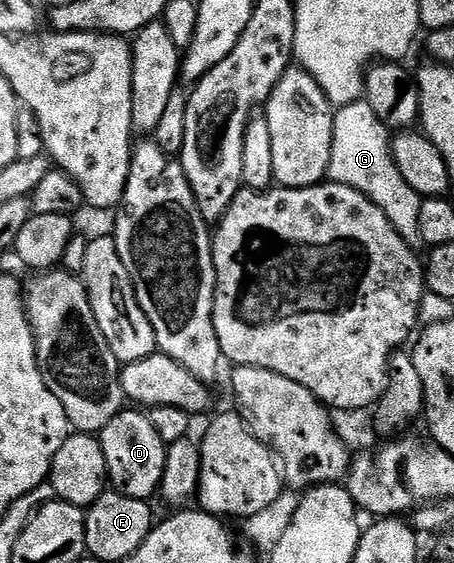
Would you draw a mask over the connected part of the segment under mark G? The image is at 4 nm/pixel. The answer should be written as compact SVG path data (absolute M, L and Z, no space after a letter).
M365 100L344 104L334 111L332 160L328 164L328 178L329 181L348 184L364 192L381 208L384 216L388 216L388 220L396 228L396 232L400 232L405 242L422 242L420 204L423 197L400 174L400 168L396 166L394 159L391 131Z

